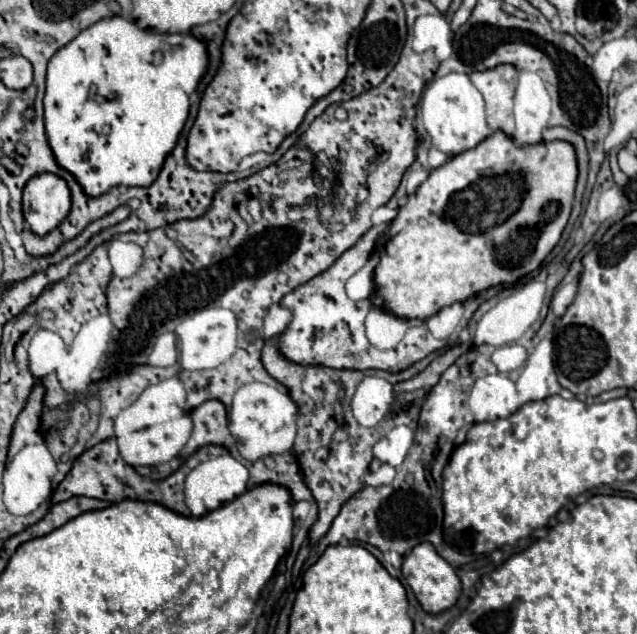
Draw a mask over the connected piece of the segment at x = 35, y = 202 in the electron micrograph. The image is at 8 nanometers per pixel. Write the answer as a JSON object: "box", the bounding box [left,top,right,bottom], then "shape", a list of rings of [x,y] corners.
{"box":[22,173,70,235],"shape":[[[42,173],[28,181],[22,197],[22,213],[30,231],[46,235],[54,231],[70,211],[70,189],[64,179]]]}

